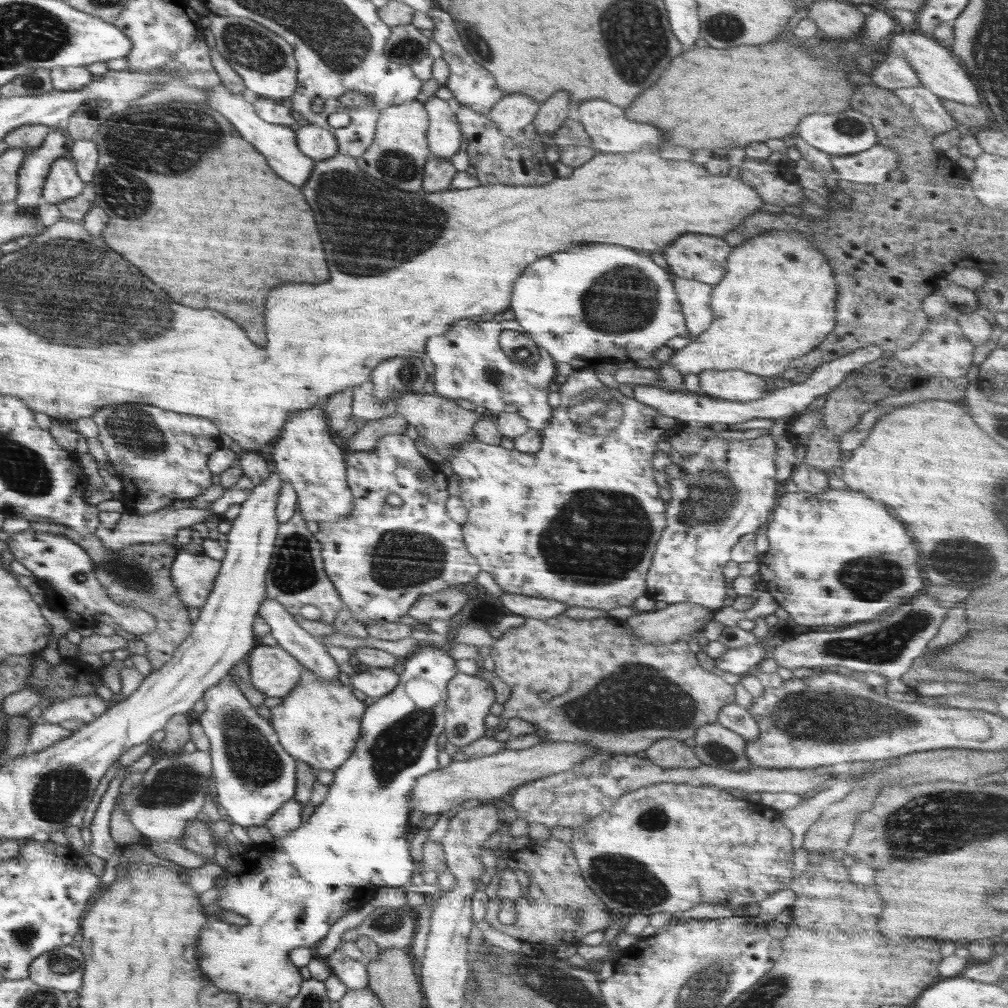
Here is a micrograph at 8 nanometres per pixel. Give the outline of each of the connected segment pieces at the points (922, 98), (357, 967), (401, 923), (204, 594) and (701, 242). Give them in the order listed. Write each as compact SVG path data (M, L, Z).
M924 86L899 88L893 91L908 108L912 108L917 116L920 126L936 137L949 130L956 129L957 120L953 119L944 105L940 103L940 97Z
M334 952L326 961L331 967L332 974L338 976L338 980L350 990L362 990L369 986L366 964L360 960L354 960L341 953Z
M407 906L394 910L374 909L364 918L362 924L341 934L341 941L356 941L361 938L360 936L370 936L369 938L381 950L390 948L409 950L410 940L417 931L417 918L416 912Z
M177 551L170 578L184 607L200 609L207 602L220 567L221 560L206 556L204 551L200 555Z
M688 234L688 236L680 236L680 240L674 240L674 244L664 248L662 255L676 277L697 280L715 286L723 279L728 270L727 260L732 249L733 246L722 237Z

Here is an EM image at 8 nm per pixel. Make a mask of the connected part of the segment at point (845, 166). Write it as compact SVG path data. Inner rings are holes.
M880 143L854 155L831 155L836 176L850 183L886 182L889 180L888 173L898 168L898 162L900 162L900 155L892 147Z

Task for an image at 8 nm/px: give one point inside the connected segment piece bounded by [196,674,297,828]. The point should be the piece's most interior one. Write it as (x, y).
(254, 775)

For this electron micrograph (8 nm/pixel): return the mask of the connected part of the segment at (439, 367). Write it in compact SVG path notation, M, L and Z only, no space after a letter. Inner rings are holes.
M492 317L458 320L447 334L431 337L426 344L426 357L433 363L435 395L449 400L465 399L484 407L490 414L514 413L528 420L530 429L542 431L552 418L548 403L549 386L557 375L555 361L542 353L539 365L524 366L510 360L499 346L504 328Z

